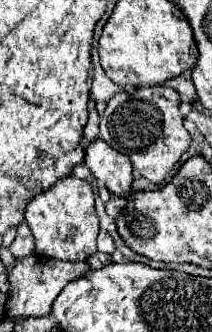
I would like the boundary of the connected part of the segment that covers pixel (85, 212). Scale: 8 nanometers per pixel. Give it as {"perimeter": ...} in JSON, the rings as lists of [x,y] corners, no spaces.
{"perimeter":[[[68,175],[48,191],[36,195],[26,207],[26,223],[36,239],[36,253],[62,261],[86,261],[96,253],[98,215],[94,211],[92,185]]]}

